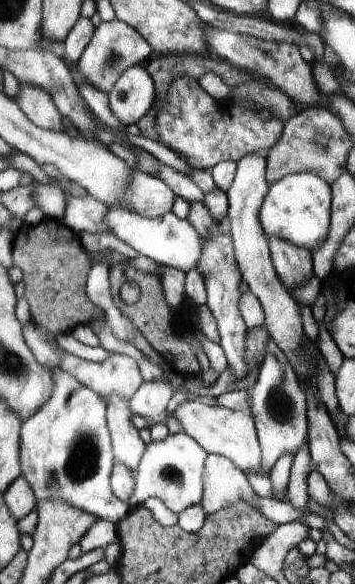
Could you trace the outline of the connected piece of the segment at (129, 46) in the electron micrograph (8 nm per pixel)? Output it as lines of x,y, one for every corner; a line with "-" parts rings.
115,19
110,22
101,22
95,29
77,65
81,69
82,77
91,86
108,94
114,88
115,82
122,76
123,72
134,66
146,67
148,62
156,56
157,53
154,49
151,49
151,44
134,26

